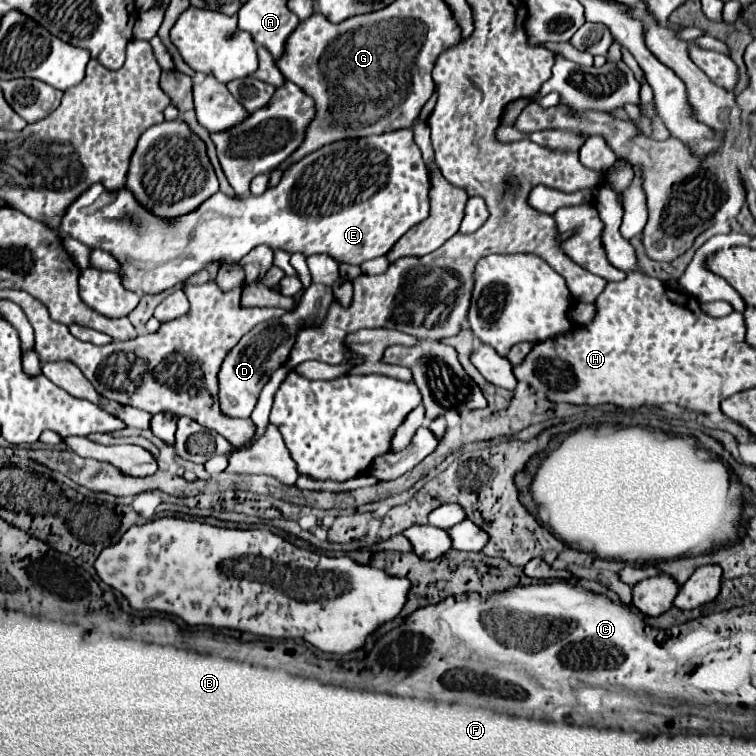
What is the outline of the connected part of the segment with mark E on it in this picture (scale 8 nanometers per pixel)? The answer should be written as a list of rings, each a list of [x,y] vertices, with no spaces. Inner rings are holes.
[[[404,128],[380,136],[346,138],[322,146],[320,150],[314,150],[312,154],[290,164],[284,170],[278,186],[268,188],[264,194],[238,200],[218,192],[208,198],[198,208],[198,212],[186,214],[176,220],[160,220],[152,216],[136,202],[132,192],[126,188],[106,192],[104,186],[92,184],[84,194],[80,194],[80,198],[76,198],[68,206],[68,212],[64,212],[56,232],[60,238],[70,236],[90,248],[110,252],[122,264],[128,290],[156,294],[180,284],[190,274],[204,270],[204,264],[210,260],[224,258],[226,264],[236,264],[258,244],[266,244],[272,250],[284,250],[290,254],[328,254],[346,264],[362,264],[376,256],[386,256],[412,226],[428,218],[428,192],[428,170],[422,162],[418,146],[412,140],[412,130]]]

